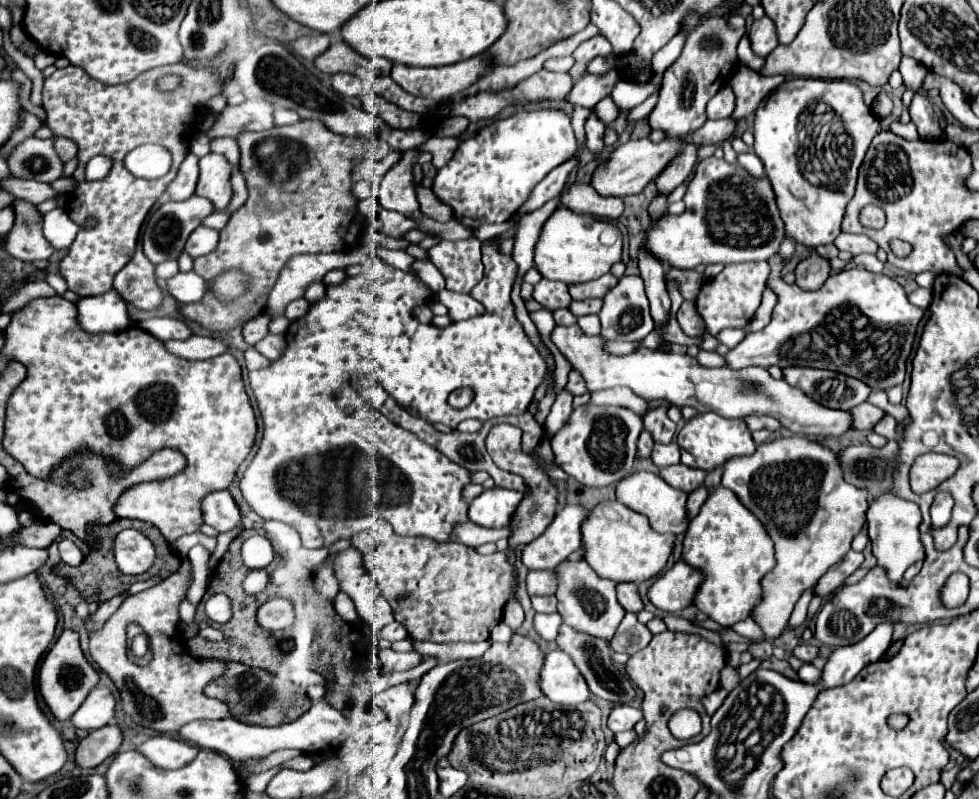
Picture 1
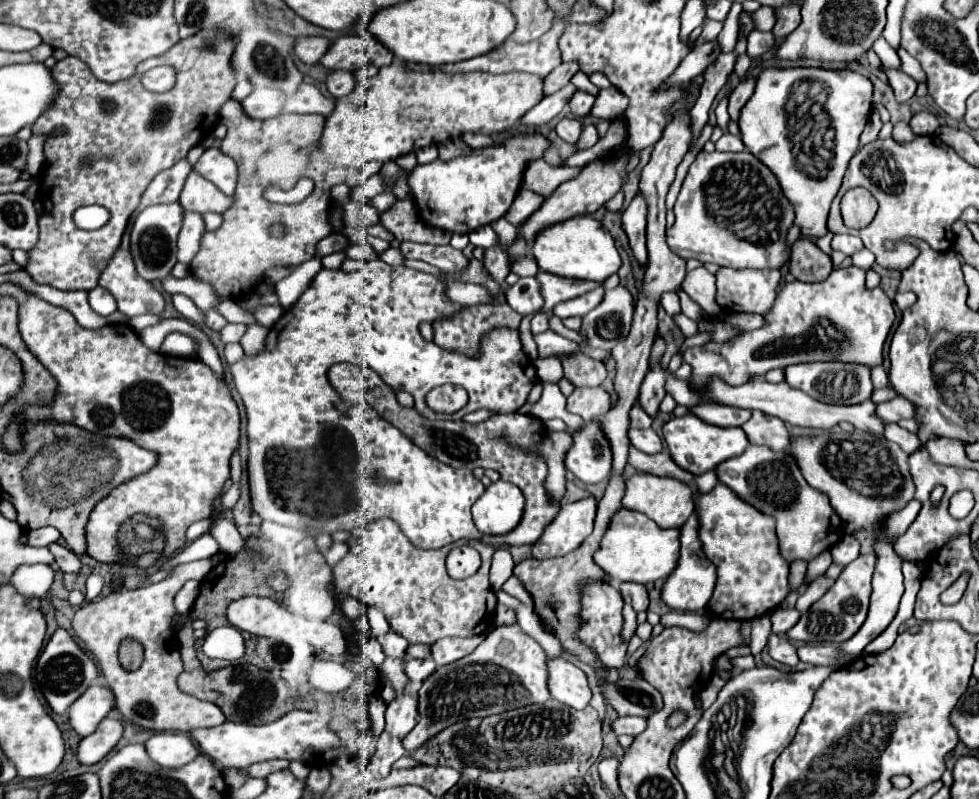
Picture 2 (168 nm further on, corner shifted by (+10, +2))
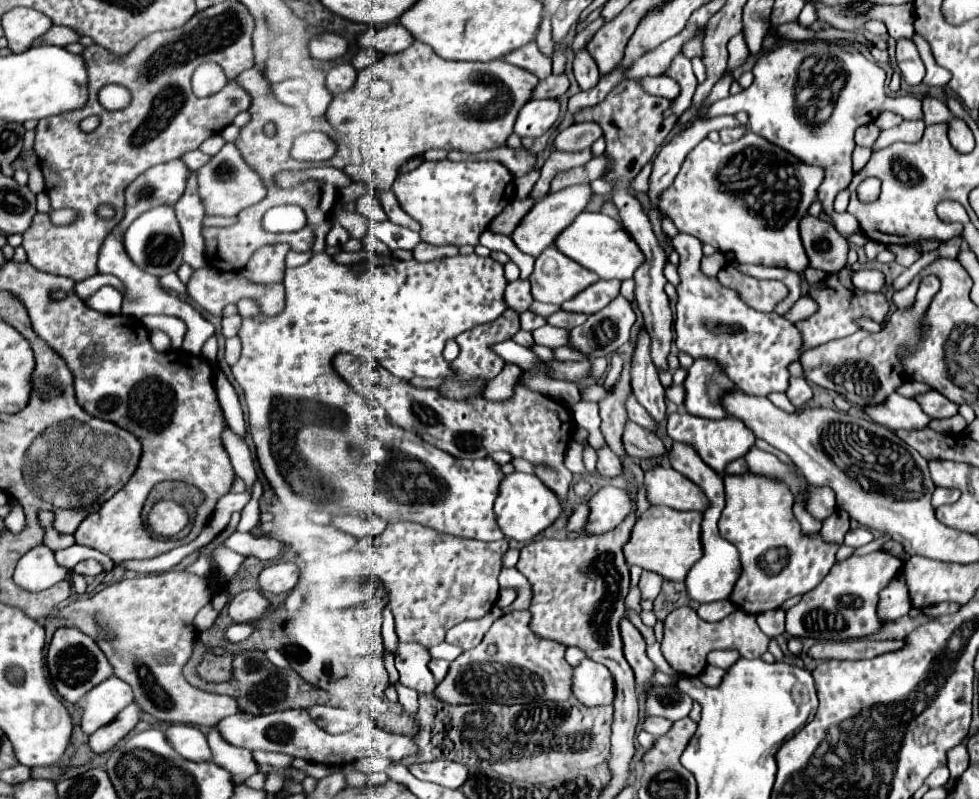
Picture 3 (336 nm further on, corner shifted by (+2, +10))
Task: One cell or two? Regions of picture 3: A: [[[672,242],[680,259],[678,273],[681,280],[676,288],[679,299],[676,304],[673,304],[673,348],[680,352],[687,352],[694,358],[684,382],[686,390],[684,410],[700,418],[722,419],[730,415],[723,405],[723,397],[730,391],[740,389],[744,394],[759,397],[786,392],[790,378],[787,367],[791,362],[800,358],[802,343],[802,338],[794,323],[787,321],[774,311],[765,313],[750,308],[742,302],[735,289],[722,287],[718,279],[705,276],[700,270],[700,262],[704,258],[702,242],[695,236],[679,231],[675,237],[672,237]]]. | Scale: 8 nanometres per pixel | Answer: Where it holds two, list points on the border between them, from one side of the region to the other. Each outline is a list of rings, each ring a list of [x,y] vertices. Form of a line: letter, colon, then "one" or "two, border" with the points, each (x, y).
A: two, border (694, 359), (701, 356), (716, 359), (722, 366), (724, 373), (738, 388)

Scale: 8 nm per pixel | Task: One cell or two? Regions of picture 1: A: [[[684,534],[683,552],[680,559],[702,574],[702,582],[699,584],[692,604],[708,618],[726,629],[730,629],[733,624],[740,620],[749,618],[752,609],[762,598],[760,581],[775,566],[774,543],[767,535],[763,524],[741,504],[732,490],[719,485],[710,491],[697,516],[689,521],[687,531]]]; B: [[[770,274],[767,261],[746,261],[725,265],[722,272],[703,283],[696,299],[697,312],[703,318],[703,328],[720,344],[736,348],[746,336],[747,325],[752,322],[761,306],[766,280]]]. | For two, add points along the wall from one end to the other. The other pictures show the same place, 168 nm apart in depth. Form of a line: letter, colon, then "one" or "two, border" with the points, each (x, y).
A: one
B: two, border (744, 330), (742, 328), (725, 328), (716, 336)

